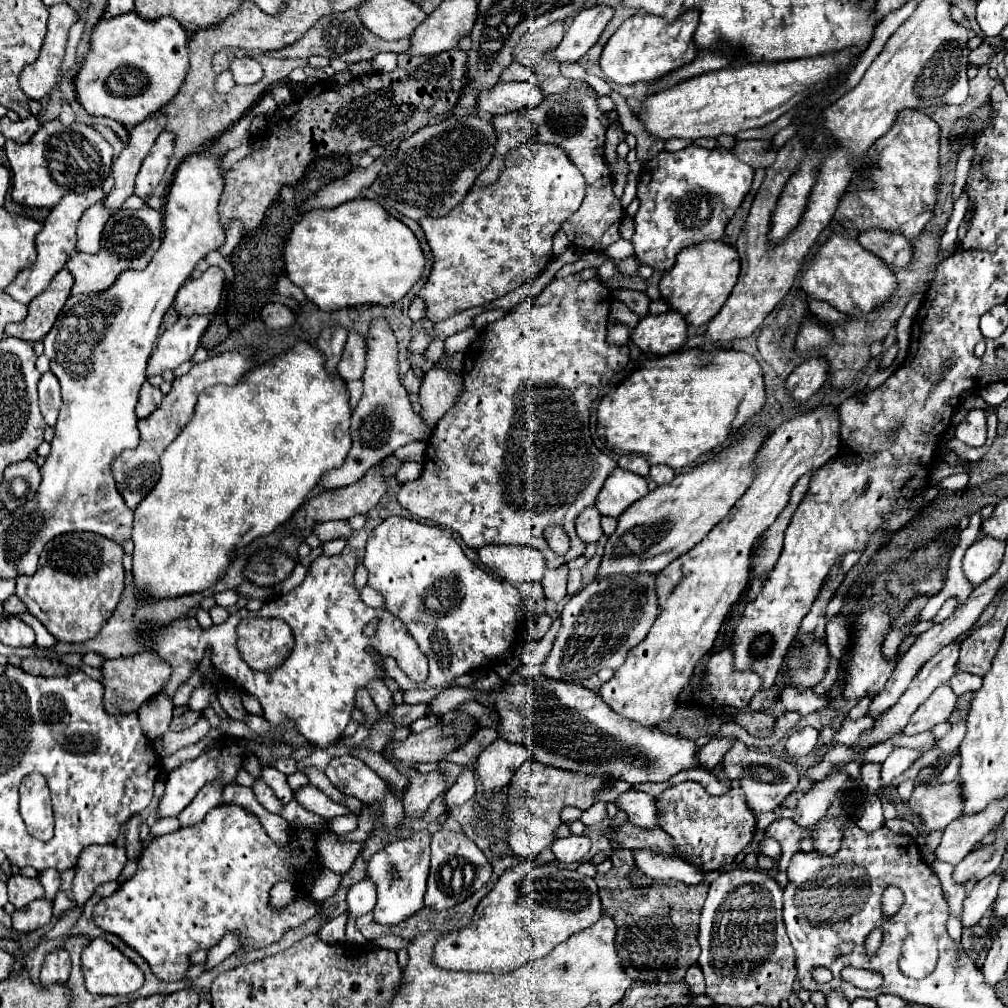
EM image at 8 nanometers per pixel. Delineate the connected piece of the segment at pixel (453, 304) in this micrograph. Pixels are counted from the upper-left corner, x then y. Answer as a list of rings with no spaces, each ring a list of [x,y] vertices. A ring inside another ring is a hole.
[[[529,143],[507,155],[505,171],[493,185],[473,185],[465,199],[455,205],[445,217],[419,219],[419,225],[433,253],[433,269],[427,277],[427,283],[419,291],[419,297],[427,307],[425,317],[433,323],[439,323],[453,317],[455,313],[481,307],[485,303],[491,303],[493,299],[505,297],[523,283],[539,277],[539,273],[553,257],[551,245],[555,233],[561,229],[561,223],[579,209],[583,195],[585,179],[581,171],[565,157],[565,151],[555,145]]]

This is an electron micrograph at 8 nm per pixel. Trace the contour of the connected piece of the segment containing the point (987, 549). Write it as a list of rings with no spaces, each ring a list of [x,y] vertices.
[[[993,537],[977,539],[963,557],[963,573],[973,585],[981,585],[989,575],[997,573],[1005,553],[1005,541]]]

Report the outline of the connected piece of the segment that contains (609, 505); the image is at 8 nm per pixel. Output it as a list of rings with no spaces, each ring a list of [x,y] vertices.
[[[617,467],[613,475],[605,479],[605,487],[601,487],[595,507],[601,515],[619,517],[629,505],[645,497],[645,493],[649,493],[645,477]]]

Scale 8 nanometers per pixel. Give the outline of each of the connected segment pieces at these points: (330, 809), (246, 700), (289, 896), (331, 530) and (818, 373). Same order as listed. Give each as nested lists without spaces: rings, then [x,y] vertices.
[[[307,785],[303,789],[299,789],[295,793],[295,799],[307,809],[307,811],[313,811],[325,819],[333,819],[333,817],[339,817],[339,815],[349,815],[353,813],[349,807],[341,807],[339,803],[331,801],[323,791],[319,791],[317,787],[313,785]]]
[[[248,693],[243,694],[243,706],[247,710],[247,712],[262,716],[263,715],[263,709],[261,707],[261,704],[259,703],[258,699]]]
[[[279,881],[271,889],[271,905],[273,907],[287,907],[295,897],[295,887],[289,881]]]
[[[325,521],[313,529],[313,535],[317,535],[325,543],[337,537],[351,537],[353,529],[347,525],[347,521]]]
[[[825,357],[805,359],[789,377],[787,389],[797,401],[809,399],[825,383]]]

